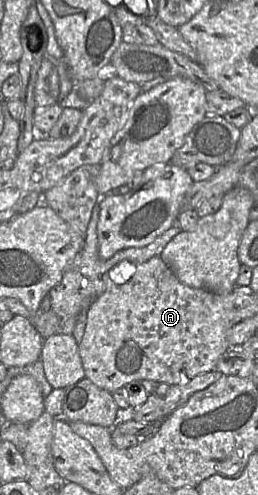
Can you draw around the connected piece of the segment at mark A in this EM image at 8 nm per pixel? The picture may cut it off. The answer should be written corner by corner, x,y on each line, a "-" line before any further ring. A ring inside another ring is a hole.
155,256
143,263
136,263
134,275
124,283
111,284
105,292
95,299
86,311
85,329
78,344
79,354
85,376
99,388
109,393
125,387
135,380
150,380
157,383
167,383
170,386
189,382
195,376
214,371
219,358
230,348
226,337
230,313
236,308
233,291
228,294
217,294
208,290
192,288
182,283
161,256

